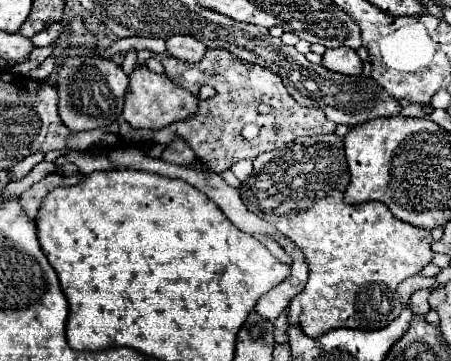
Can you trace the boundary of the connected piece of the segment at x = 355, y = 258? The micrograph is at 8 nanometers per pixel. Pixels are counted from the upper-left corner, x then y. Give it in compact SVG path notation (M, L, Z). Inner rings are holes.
M326 133L326 135L318 135L318 137L300 137L296 141L290 141L286 143L284 147L278 147L274 151L268 151L268 153L260 153L256 159L254 159L254 169L252 169L252 175L240 185L240 195L242 195L242 201L246 205L248 211L256 213L258 217L262 217L264 221L272 223L280 233L284 233L286 237L290 237L304 253L306 261L308 261L308 267L310 267L310 277L308 277L308 283L304 287L302 293L298 293L298 297L294 297L294 301L290 303L288 307L288 325L298 325L308 337L320 337L324 335L326 331L330 329L340 329L340 327L350 327L350 329L382 329L386 327L388 323L392 323L402 307L398 303L398 297L396 297L396 287L410 275L416 275L422 271L424 265L428 265L434 257L430 245L432 245L432 235L430 231L426 229L418 229L414 225L406 225L404 221L398 221L383 203L379 201L369 201L358 205L346 205L344 203L344 191L348 187L348 163L346 163L346 157L344 157L344 139L338 137L336 133Z

